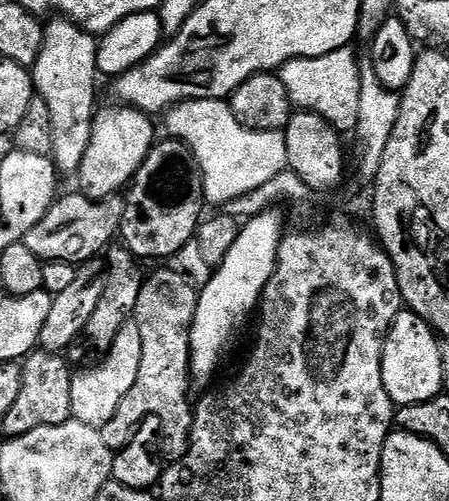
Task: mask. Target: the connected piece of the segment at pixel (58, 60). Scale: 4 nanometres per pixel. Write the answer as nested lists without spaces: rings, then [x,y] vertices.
[[[56,17],[44,28],[44,40],[42,49],[38,53],[38,61],[30,69],[32,81],[36,85],[36,93],[39,99],[46,101],[50,108],[50,130],[54,133],[54,145],[50,156],[56,165],[56,170],[61,176],[75,176],[82,165],[82,157],[86,157],[86,149],[90,145],[92,136],[92,121],[96,117],[98,102],[96,103],[96,44],[97,36],[84,31],[70,19]]]

